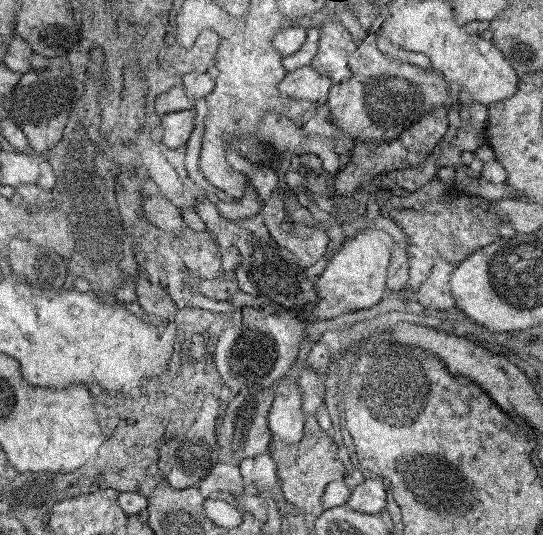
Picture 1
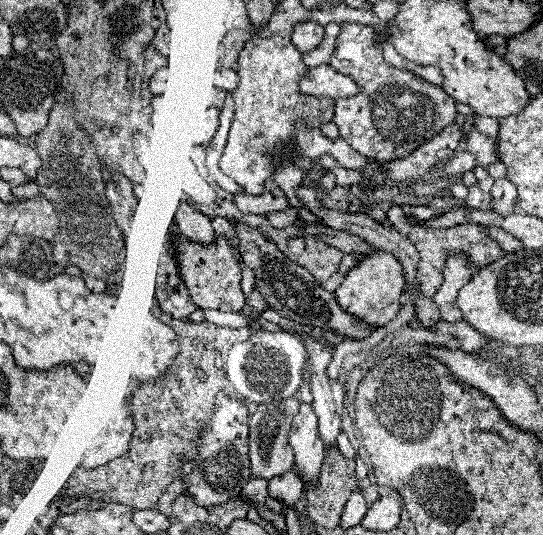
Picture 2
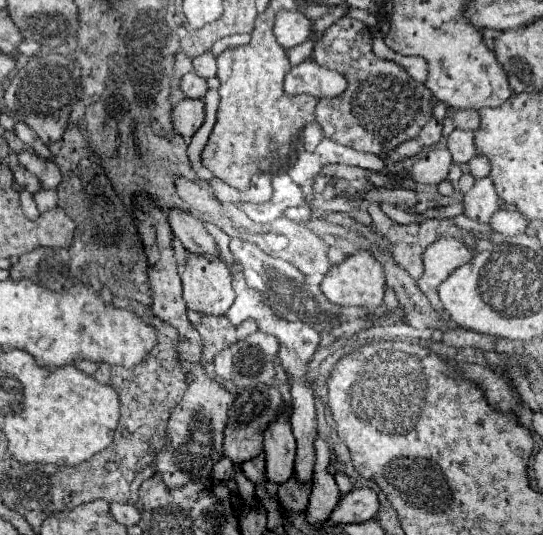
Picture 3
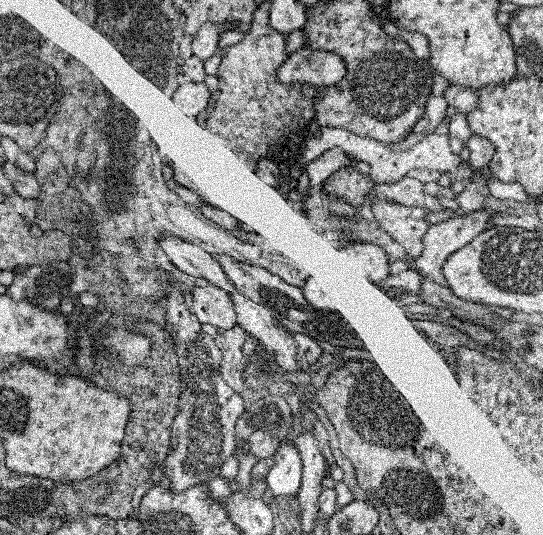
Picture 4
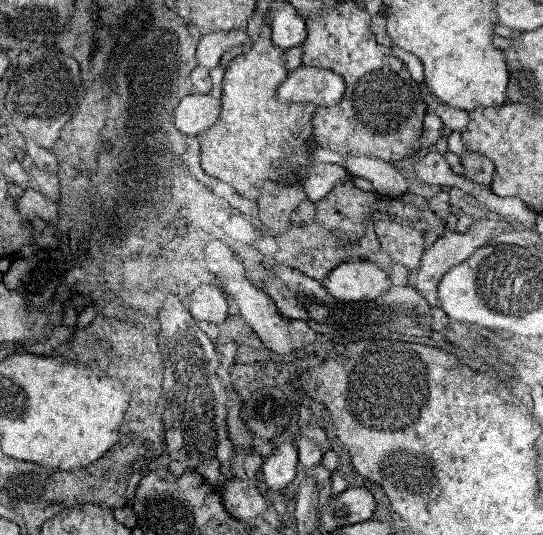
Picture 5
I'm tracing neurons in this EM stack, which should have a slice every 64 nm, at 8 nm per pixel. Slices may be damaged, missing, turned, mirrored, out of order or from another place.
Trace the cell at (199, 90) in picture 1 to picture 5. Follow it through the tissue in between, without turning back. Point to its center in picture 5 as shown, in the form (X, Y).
(211, 47)

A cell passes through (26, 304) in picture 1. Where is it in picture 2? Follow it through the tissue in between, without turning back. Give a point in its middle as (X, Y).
(49, 323)

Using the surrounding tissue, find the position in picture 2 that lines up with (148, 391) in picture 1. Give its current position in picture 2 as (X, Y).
(161, 407)

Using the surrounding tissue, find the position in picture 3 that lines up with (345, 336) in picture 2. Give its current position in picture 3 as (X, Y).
(325, 329)

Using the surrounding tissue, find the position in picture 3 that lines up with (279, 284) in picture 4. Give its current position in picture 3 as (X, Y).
(300, 278)

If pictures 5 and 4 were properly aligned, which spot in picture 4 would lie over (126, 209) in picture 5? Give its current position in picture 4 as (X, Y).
(103, 216)

